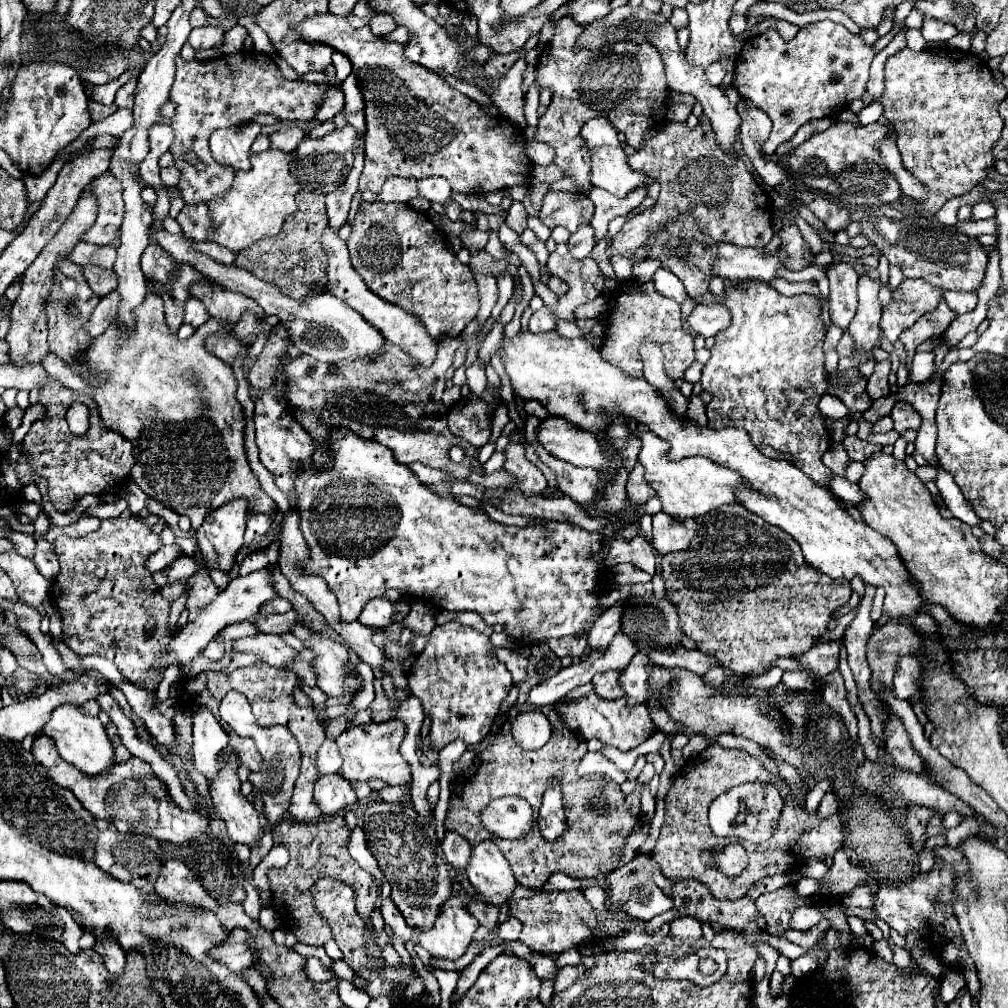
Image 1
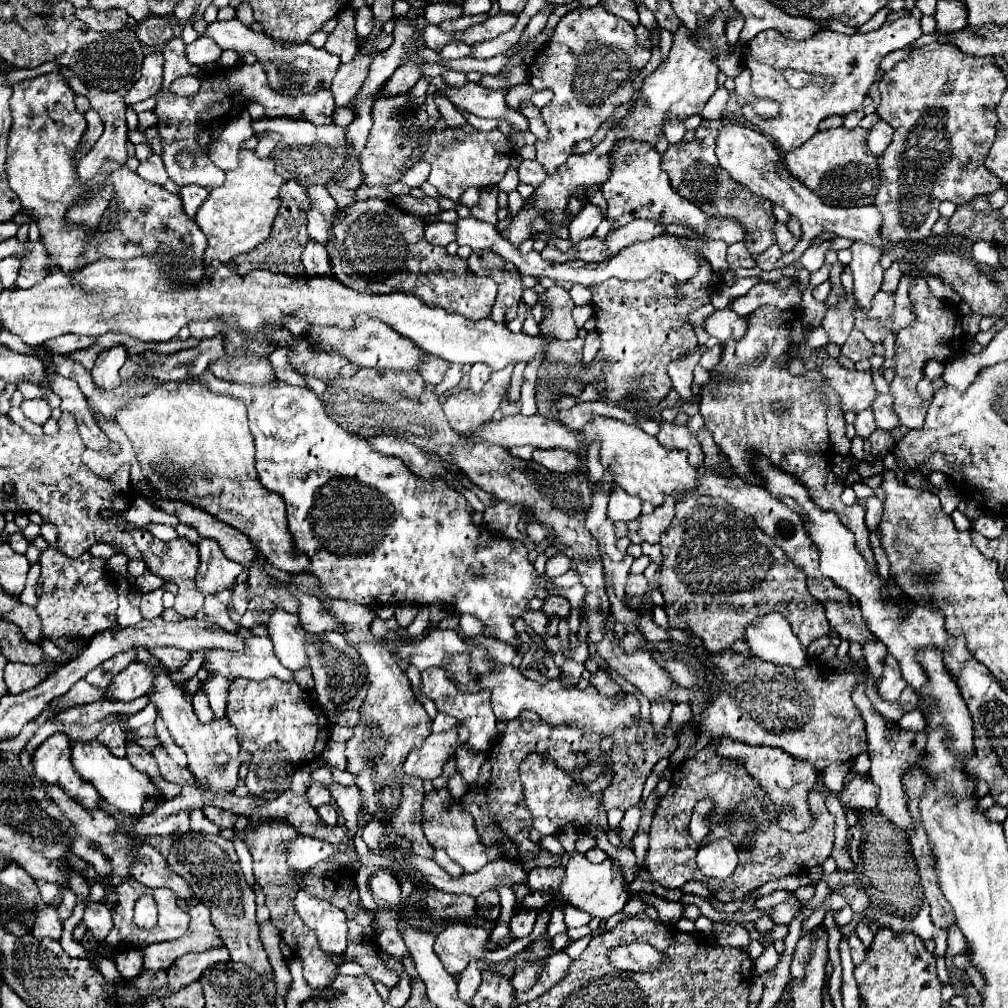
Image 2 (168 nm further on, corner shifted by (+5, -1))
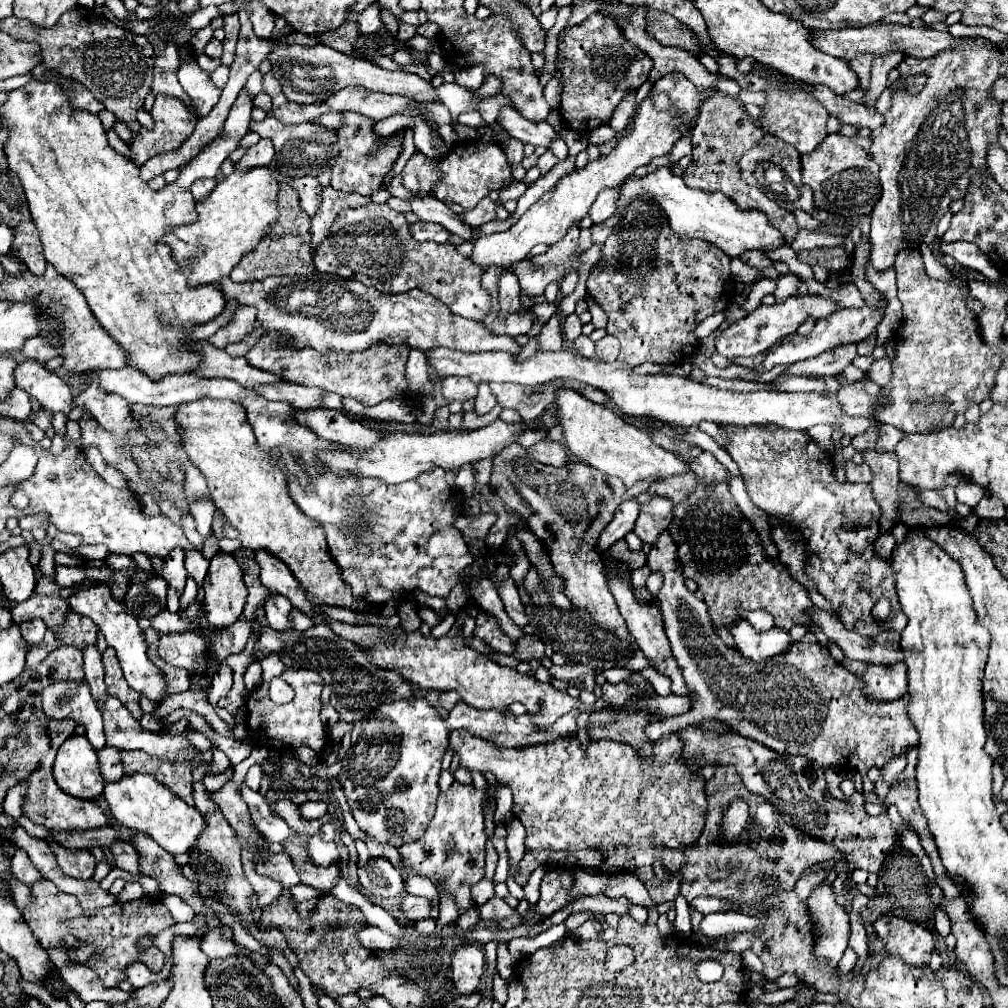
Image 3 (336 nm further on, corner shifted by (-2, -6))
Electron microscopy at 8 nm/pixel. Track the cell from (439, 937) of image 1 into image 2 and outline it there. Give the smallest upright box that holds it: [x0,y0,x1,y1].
[435,903,553,975]

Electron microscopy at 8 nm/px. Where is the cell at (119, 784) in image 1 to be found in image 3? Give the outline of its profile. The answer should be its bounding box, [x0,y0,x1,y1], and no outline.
[54,736,104,800]

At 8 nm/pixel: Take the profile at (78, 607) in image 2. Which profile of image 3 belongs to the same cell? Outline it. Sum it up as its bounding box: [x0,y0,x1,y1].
[10,578,68,630]

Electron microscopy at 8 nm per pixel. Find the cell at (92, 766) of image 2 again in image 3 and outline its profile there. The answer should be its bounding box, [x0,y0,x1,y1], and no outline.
[104,774,206,856]

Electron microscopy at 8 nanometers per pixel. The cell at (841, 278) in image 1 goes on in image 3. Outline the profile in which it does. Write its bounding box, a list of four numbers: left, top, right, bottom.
[782,344,856,376]

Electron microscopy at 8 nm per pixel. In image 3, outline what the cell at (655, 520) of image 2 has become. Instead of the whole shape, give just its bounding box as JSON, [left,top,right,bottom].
[634,496,674,544]

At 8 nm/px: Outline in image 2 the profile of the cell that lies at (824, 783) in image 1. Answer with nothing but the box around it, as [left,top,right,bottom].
[823,763,850,793]

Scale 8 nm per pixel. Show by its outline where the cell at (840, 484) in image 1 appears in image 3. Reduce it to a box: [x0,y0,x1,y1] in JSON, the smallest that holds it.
[874,534,896,560]

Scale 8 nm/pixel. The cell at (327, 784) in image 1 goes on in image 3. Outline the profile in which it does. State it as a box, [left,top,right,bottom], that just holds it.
[298,800,326,820]

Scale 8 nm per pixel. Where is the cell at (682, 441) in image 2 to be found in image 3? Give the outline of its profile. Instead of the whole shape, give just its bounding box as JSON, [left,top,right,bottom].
[668,452,814,630]

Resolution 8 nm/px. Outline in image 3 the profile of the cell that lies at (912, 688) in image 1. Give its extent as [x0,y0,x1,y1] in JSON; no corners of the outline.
[862,664,908,702]

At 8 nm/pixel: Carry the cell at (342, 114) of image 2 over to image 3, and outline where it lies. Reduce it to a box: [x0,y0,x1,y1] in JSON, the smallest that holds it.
[420,102,451,125]

